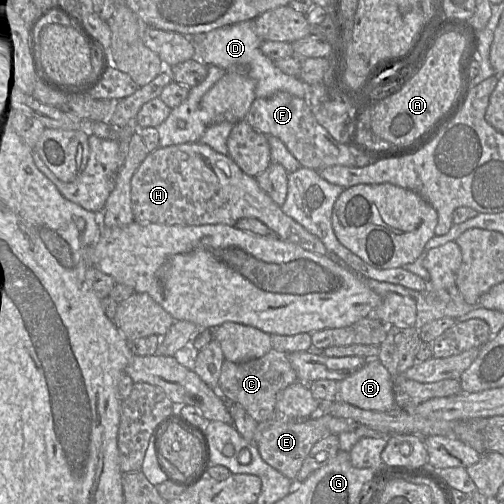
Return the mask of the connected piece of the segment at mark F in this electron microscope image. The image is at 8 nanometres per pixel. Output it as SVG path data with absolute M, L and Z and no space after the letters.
M277 91L267 98L256 97L244 121L265 135L279 138L302 167L314 170L322 170L334 165L356 167L354 150L347 144L335 140L318 123L305 100L289 92Z

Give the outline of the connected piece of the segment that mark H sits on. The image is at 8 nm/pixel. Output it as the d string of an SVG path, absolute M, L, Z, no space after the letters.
M200 142L159 147L149 152L132 176L131 203L135 221L160 225L235 226L242 218L256 218L280 239L327 256L341 267L354 272L339 257L328 252L318 237L287 216L261 189L255 177L245 174L228 155L218 153Z

